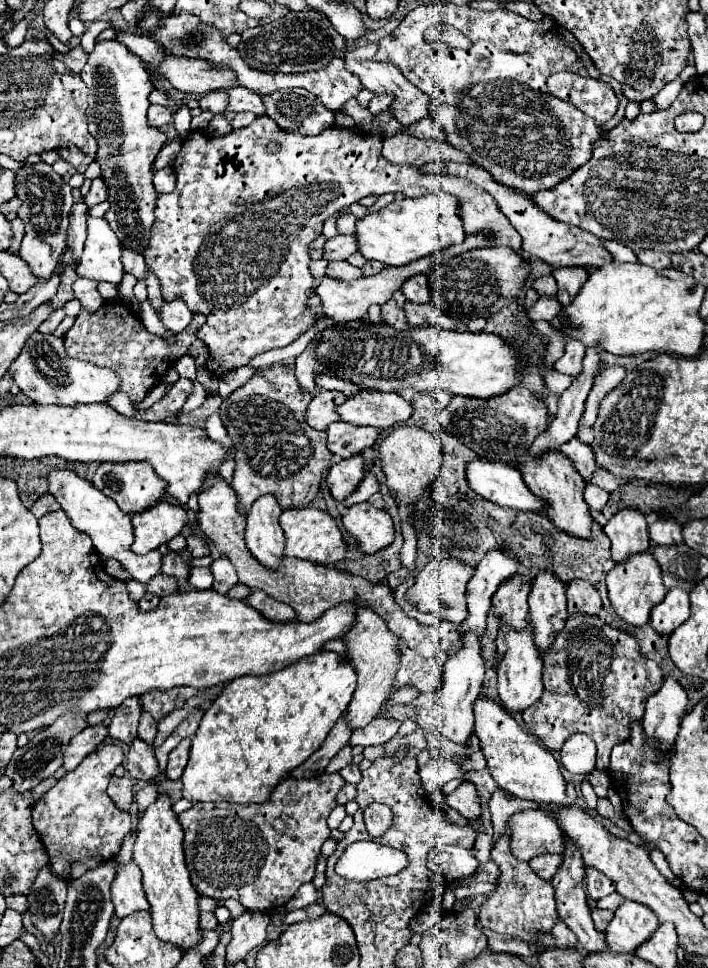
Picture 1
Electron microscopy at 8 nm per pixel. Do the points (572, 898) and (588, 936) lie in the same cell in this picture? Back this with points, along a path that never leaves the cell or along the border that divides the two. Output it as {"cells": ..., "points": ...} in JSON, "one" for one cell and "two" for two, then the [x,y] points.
{"cells":"one","points":[[591,935]]}

